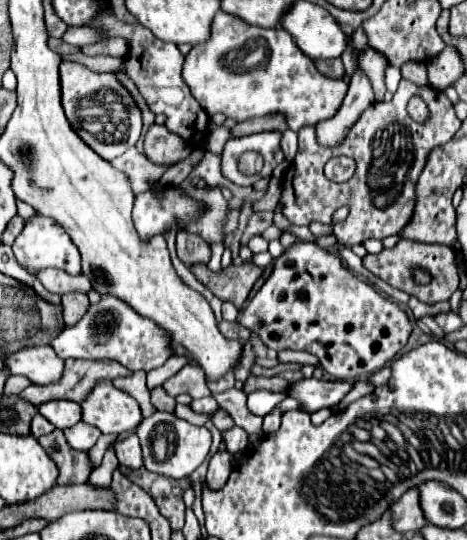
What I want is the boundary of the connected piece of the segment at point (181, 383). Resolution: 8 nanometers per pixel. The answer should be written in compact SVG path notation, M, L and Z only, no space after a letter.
M195 364L185 366L179 374L175 374L173 378L169 378L163 388L167 390L169 396L177 396L177 394L189 394L193 400L203 398L203 396L211 396L207 384L205 384L205 376L203 370L197 368Z

